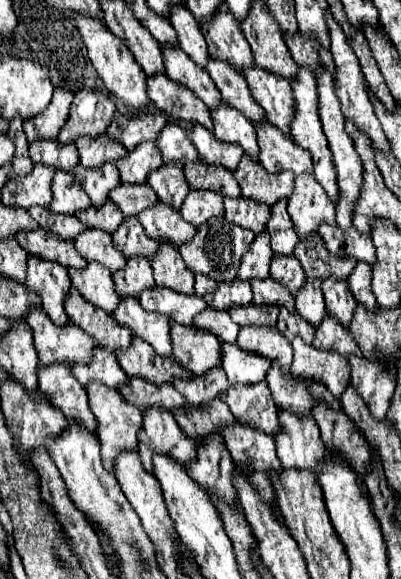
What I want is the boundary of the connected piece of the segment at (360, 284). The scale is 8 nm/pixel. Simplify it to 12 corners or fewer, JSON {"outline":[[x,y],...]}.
{"outline":[[358,262],[348,278],[356,302],[374,312],[372,268]]}

